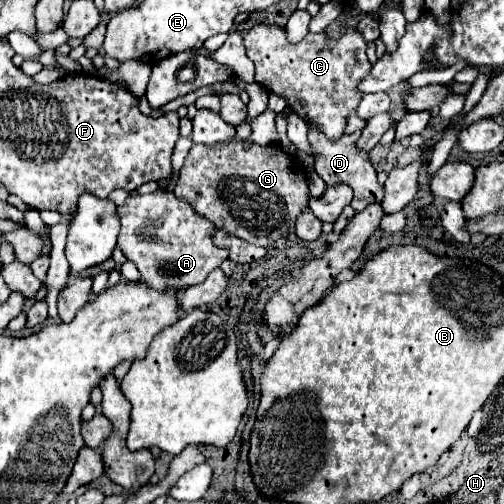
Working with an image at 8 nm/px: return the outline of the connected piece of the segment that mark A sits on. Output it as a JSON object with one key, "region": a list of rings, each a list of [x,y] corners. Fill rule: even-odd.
{"region":[[[164,190],[142,196],[128,196],[126,202],[118,206],[118,248],[128,260],[136,264],[138,272],[142,274],[142,282],[148,284],[148,288],[154,288],[158,292],[172,288],[180,292],[188,286],[204,282],[206,276],[212,270],[220,268],[220,264],[228,258],[228,250],[218,248],[212,240],[216,226],[188,206],[188,202]]]}

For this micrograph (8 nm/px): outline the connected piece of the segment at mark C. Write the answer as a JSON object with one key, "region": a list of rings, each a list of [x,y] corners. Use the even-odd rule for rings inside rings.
{"region":[[[256,24],[246,32],[244,46],[248,58],[256,66],[258,84],[268,92],[284,96],[292,112],[296,112],[306,124],[316,122],[328,138],[336,140],[344,134],[346,116],[356,110],[362,98],[356,86],[370,70],[366,56],[368,44],[358,32],[348,30],[338,40],[328,40],[324,32],[308,34],[300,44],[290,44],[284,28]]]}

